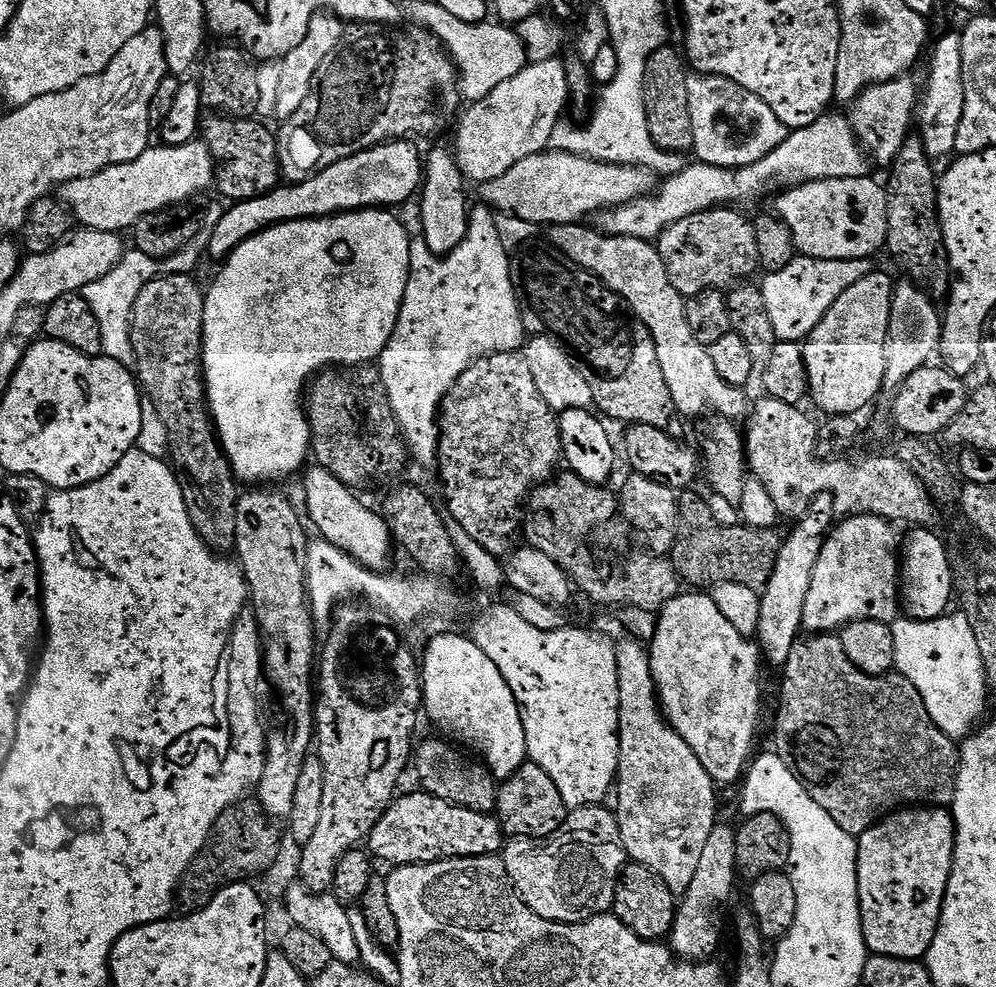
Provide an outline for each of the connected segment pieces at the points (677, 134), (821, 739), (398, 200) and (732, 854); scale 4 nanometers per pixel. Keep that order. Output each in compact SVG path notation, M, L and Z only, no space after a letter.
M671 46L654 50L654 54L650 54L646 62L644 75L646 118L650 126L650 134L662 152L688 154L693 151L694 135L690 120L689 95L686 94L689 73L685 57L681 53L679 56Z
M812 634L807 638L800 638L790 651L789 660L782 667L782 673L784 681L780 684L780 709L776 712L774 751L803 782L805 790L812 795L814 802L818 802L818 806L822 806L822 810L826 810L826 814L830 814L830 818L834 818L834 822L838 822L838 826L846 830L846 834L858 838L897 809L909 806L951 806L956 797L956 779L960 773L960 748L957 741L951 740L945 732L938 730L926 710L926 702L922 702L922 694L914 690L914 682L910 682L910 678L901 676L895 670L887 672L884 676L871 676L858 670L858 666L854 666L854 662L846 658L846 650L842 650L842 642L836 634Z
M411 139L392 140L388 144L379 144L370 150L362 150L350 158L342 158L342 162L334 162L334 166L326 166L316 176L311 176L306 182L297 184L285 183L273 192L262 194L258 198L235 201L212 224L210 234L210 246L208 256L223 262L228 259L230 253L238 246L242 246L244 240L265 232L267 228L273 228L275 224L285 224L295 220L315 220L322 216L334 216L341 212L358 212L365 208L395 209L395 204L404 204L408 199L419 193L424 183L424 160L422 152L415 148Z
M717 822L710 830L710 838L702 850L698 861L698 871L694 873L694 882L679 897L676 905L676 917L670 933L670 947L681 960L704 962L716 952L720 944L720 934L724 930L724 903L732 896L732 887L738 881L736 855L736 828L733 825Z

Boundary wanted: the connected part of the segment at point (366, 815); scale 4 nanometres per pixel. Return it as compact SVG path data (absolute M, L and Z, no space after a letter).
M345 602L337 607L334 619L330 625L332 633L328 636L328 641L323 641L322 655L318 660L318 692L319 695L314 700L314 740L318 745L318 755L324 773L326 774L326 787L322 794L322 815L318 821L318 827L314 833L314 838L306 842L299 849L300 851L300 876L299 879L312 892L328 892L332 887L334 870L338 870L338 862L342 862L342 854L346 854L350 849L363 845L367 841L368 835L374 830L374 826L382 818L382 814L398 795L396 787L400 784L400 779L404 776L404 767L409 767L414 756L414 741L412 735L416 732L416 723L422 720L422 705L424 702L424 686L422 683L422 668L418 663L418 656L412 653L412 648L391 628L390 617L387 612L373 606L368 602Z

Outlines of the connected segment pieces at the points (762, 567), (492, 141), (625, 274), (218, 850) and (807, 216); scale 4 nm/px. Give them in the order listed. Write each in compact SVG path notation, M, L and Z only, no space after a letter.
M684 490L678 496L680 521L670 559L681 581L696 590L711 590L719 584L738 582L738 586L750 586L750 590L762 593L778 561L781 534L776 528L722 526L714 514L710 514L707 499L694 491Z
M560 58L537 64L529 63L520 73L495 87L488 97L482 98L476 103L469 103L463 109L454 128L454 133L456 132L454 155L465 181L477 180L477 185L483 186L494 178L502 178L502 174L506 174L506 170L510 170L510 166L522 162L522 158L530 158L549 147L554 128L565 115L563 114L564 107L567 109L570 104L568 79L564 65L565 61Z
M584 222L551 225L551 247L566 254L566 258L587 272L593 272L610 291L618 293L633 314L648 327L658 350L658 362L662 366L666 386L670 386L670 398L674 398L674 406L681 417L700 416L709 408L717 417L743 421L750 412L747 391L722 382L707 348L694 338L690 322L686 322L685 297L674 290L655 243L629 236L607 236L599 228L587 228L586 225Z
M245 798L239 804L230 805L225 812L214 822L212 832L208 840L202 846L202 850L188 865L188 872L184 875L178 889L179 907L184 907L185 913L199 912L211 902L223 888L229 888L235 884L255 881L255 876L268 872L280 860L280 832L276 828L272 817L264 813L264 808L255 799Z
M871 175L862 178L830 178L809 180L806 184L789 187L776 200L775 215L790 228L795 251L802 256L819 260L866 260L885 247L887 238L887 194L885 185L872 180Z

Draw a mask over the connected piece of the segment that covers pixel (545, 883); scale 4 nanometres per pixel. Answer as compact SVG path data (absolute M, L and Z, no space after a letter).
M607 807L569 811L568 821L552 836L518 836L502 849L504 868L517 894L538 914L559 924L580 924L612 912L620 872L626 863L620 827Z

